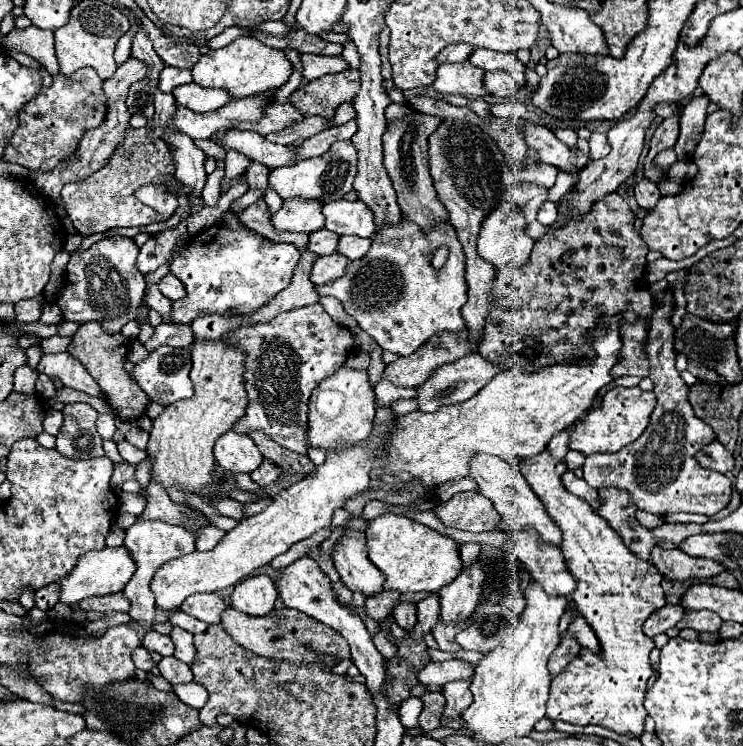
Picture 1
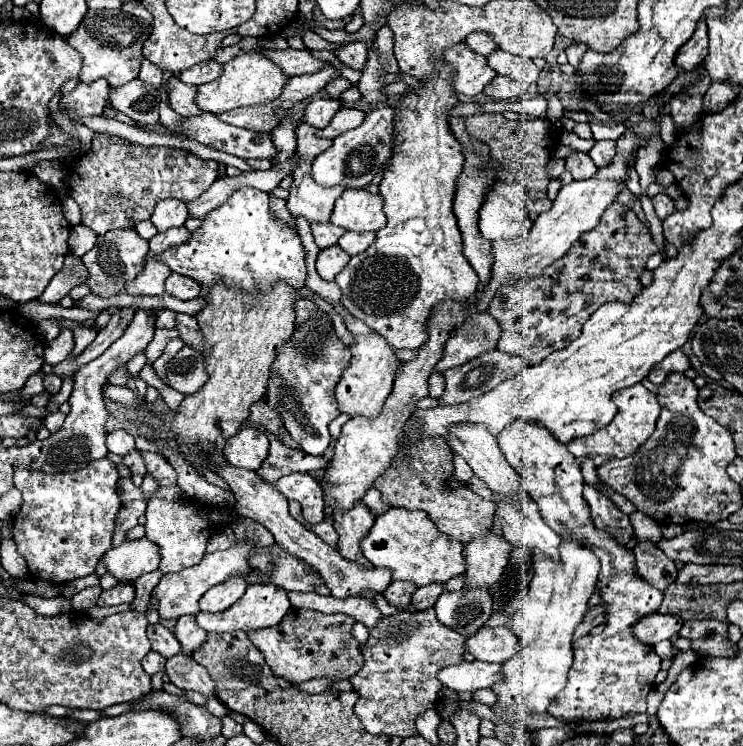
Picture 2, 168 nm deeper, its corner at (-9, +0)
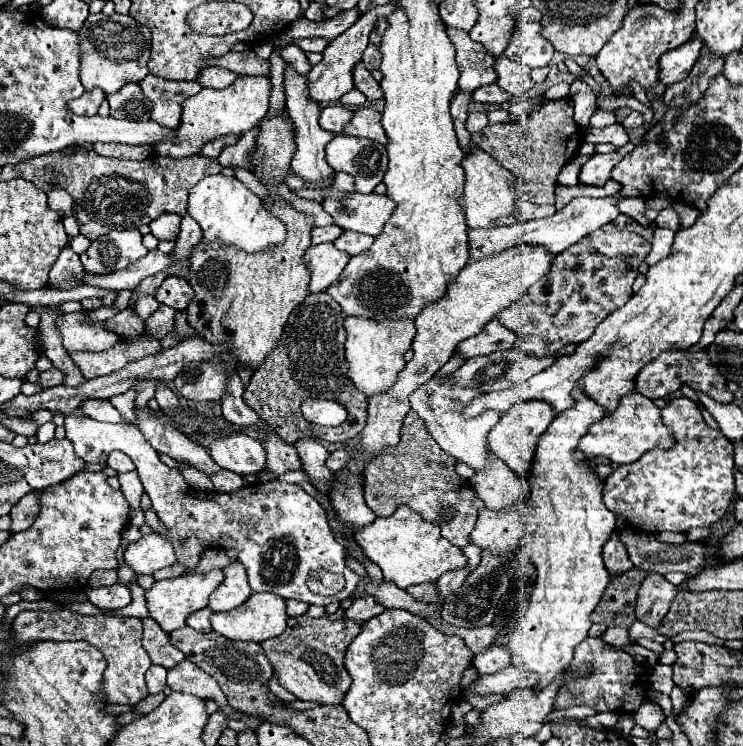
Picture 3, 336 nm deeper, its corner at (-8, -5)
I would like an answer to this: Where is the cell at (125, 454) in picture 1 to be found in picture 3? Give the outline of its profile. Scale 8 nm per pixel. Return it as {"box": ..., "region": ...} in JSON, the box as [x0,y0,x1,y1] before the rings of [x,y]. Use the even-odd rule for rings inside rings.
{"box":[117,471,143,509],"region":[[[127,471],[127,473],[121,473],[117,475],[119,483],[121,483],[121,491],[129,503],[131,509],[141,509],[139,501],[141,501],[141,495],[143,495],[143,485],[139,481],[139,475],[137,471]]]}

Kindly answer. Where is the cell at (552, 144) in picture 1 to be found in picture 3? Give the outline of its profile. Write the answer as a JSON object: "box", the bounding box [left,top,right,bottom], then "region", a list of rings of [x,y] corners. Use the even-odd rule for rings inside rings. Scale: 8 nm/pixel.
{"box":[617,197,649,225],"region":[[[621,197],[621,201],[617,201],[617,209],[629,217],[633,217],[635,221],[639,221],[641,225],[649,225],[647,217],[645,217],[645,203],[643,199],[637,197]]]}

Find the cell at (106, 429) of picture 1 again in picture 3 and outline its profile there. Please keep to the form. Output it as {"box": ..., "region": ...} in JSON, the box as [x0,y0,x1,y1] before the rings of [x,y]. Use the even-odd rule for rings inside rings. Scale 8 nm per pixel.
{"box":[107,451,135,473],"region":[[[113,451],[113,453],[109,455],[109,459],[107,459],[107,465],[113,467],[117,473],[125,473],[125,471],[133,471],[133,469],[135,469],[131,457],[125,455],[123,451]]]}

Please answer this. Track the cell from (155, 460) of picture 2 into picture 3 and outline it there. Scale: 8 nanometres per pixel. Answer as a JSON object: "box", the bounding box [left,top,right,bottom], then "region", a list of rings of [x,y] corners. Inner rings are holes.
{"box":[65,417,359,605],"region":[[[65,417],[65,429],[67,437],[75,445],[75,453],[87,461],[87,463],[105,463],[107,455],[115,449],[127,453],[137,471],[139,479],[145,487],[145,493],[151,497],[151,505],[159,517],[159,521],[165,525],[163,537],[173,545],[177,563],[185,565],[187,571],[195,569],[200,560],[201,551],[209,547],[223,547],[223,549],[237,549],[237,559],[245,565],[249,575],[249,585],[253,591],[261,593],[275,593],[283,599],[297,599],[305,601],[309,605],[329,605],[333,601],[343,601],[353,593],[359,575],[345,567],[345,549],[333,539],[325,509],[299,485],[285,483],[285,481],[271,481],[271,483],[259,483],[259,485],[247,485],[233,493],[203,493],[191,489],[179,469],[169,469],[161,459],[159,453],[145,441],[137,425],[113,425],[113,423],[101,423],[89,417]]]}

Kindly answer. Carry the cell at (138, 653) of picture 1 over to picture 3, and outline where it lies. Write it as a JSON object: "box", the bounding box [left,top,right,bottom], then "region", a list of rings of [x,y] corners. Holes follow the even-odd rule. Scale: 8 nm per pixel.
{"box":[147,665,167,693],"region":[[[151,665],[149,671],[147,671],[147,687],[149,687],[149,693],[161,693],[163,687],[165,687],[165,675],[167,675],[167,669],[159,667],[159,665]]]}

